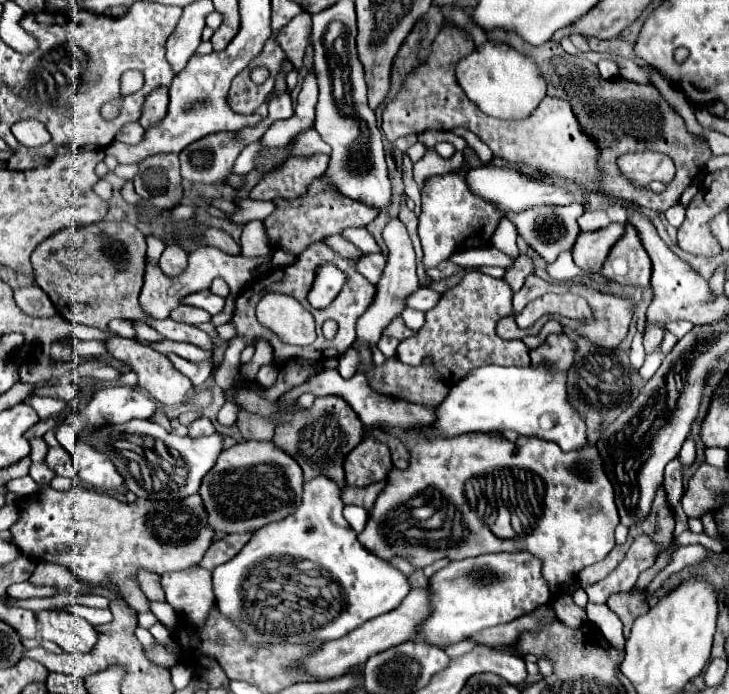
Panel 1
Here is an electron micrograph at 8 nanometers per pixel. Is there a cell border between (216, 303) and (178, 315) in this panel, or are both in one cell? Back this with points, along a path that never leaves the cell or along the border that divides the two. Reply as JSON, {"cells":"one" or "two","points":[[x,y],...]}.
{"cells":"two","points":[[181,304],[187,306],[195,306],[195,308],[202,308],[203,310],[209,312],[209,314],[211,314],[212,317]]}

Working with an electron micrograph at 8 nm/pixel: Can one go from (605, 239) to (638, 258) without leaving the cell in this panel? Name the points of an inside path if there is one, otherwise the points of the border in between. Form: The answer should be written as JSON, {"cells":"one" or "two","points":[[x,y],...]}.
{"cells":"two","points":[[600,273],[600,271],[604,268],[605,260],[609,257],[609,252],[612,252],[613,246],[615,246],[615,244],[625,235],[627,223]]}

